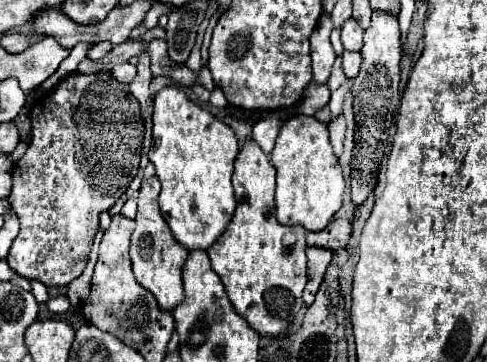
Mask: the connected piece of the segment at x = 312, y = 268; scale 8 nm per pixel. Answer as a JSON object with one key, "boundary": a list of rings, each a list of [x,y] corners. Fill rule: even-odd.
{"boundary":[[[308,247],[306,257],[308,257],[308,285],[304,289],[304,305],[308,307],[314,301],[314,295],[324,279],[326,267],[332,259],[332,251],[322,247]]]}

